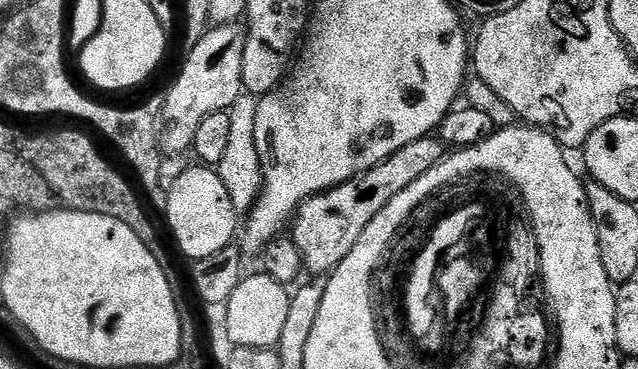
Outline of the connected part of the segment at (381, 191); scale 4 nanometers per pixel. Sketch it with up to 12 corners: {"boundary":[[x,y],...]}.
{"boundary":[[420,137],[297,206],[302,266],[328,275],[367,223],[447,156]]}

